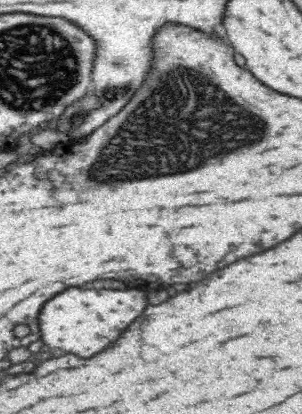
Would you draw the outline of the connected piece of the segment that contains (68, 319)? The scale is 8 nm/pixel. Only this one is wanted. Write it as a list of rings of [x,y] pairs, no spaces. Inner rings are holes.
[[[72,287],[54,295],[54,299],[42,305],[38,315],[40,339],[52,349],[62,349],[78,357],[92,357],[106,345],[110,345],[120,331],[134,321],[144,307],[144,297],[140,291],[94,291]]]

